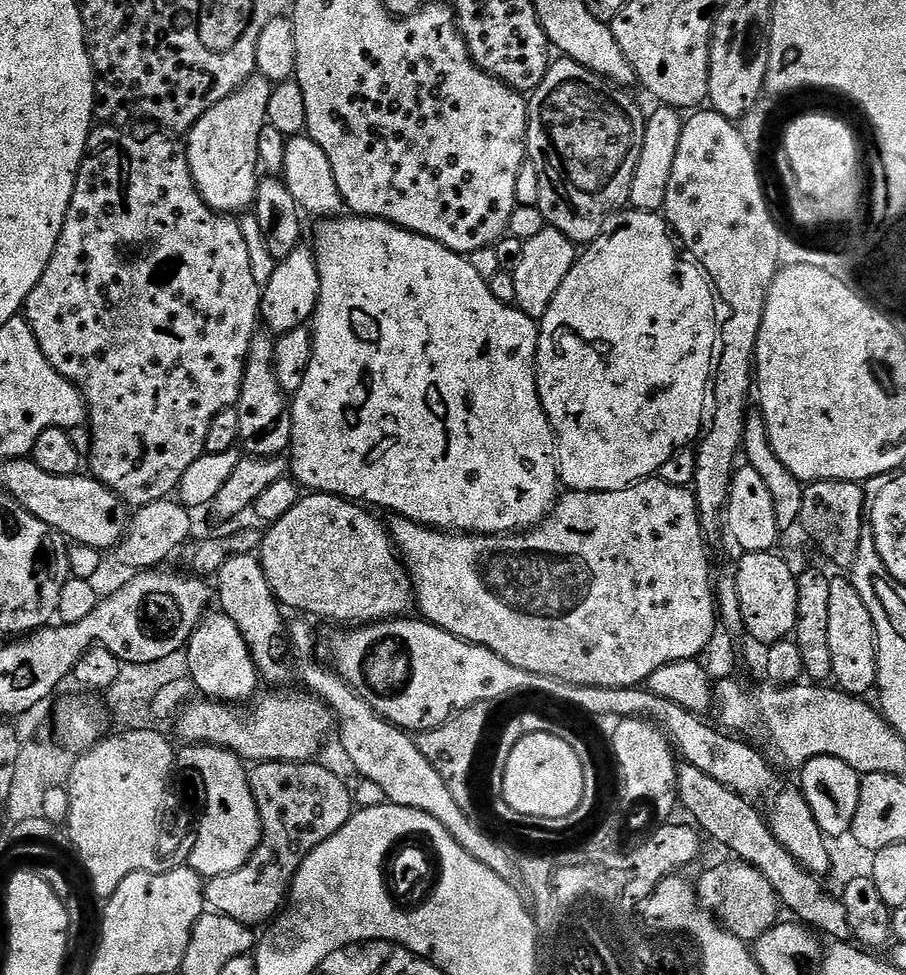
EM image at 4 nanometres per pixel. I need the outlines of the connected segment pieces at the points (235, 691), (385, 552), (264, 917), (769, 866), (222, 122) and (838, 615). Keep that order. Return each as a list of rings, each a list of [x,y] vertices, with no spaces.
[[[209,611],[188,640],[186,651],[189,660],[188,676],[201,697],[240,706],[243,700],[251,701],[257,695],[256,687],[262,684],[260,673],[246,646],[246,638],[242,638],[242,630],[230,622],[226,613]]]
[[[312,492],[301,495],[300,501],[294,505],[282,518],[278,518],[262,536],[262,543],[258,553],[260,565],[264,568],[266,578],[272,587],[272,593],[285,609],[293,608],[296,612],[305,612],[308,616],[317,616],[320,620],[333,620],[336,626],[363,626],[365,624],[378,624],[381,620],[391,620],[405,615],[404,612],[414,604],[414,593],[412,581],[408,579],[408,570],[404,567],[397,551],[396,545],[392,543],[392,537],[386,524],[383,524],[367,507],[361,506],[353,501],[345,500],[343,496],[331,496],[329,492]]]
[[[284,760],[260,762],[249,771],[248,781],[260,815],[260,841],[246,866],[234,870],[234,874],[222,874],[205,883],[204,903],[218,915],[234,918],[234,922],[264,926],[283,909],[302,862],[306,862],[308,855],[318,850],[318,846],[322,846],[326,838],[338,834],[338,830],[342,830],[342,826],[348,824],[348,819],[354,811],[354,792],[351,787],[347,788],[344,785],[344,780],[338,773],[323,768],[320,762],[307,764],[288,764]]]
[[[685,763],[679,765],[677,786],[679,788],[679,807],[685,808],[693,816],[691,819],[694,821],[695,827],[707,839],[709,836],[710,839],[717,840],[722,847],[729,848],[735,859],[745,860],[747,864],[758,869],[765,876],[766,882],[770,882],[770,886],[774,886],[781,905],[787,911],[789,908],[796,915],[793,917],[799,923],[808,925],[809,928],[825,937],[828,935],[827,939],[832,942],[848,942],[853,939],[846,906],[843,905],[842,900],[836,896],[832,897],[824,889],[825,881],[812,872],[807,872],[788,853],[786,846],[782,846],[782,842],[778,842],[774,838],[767,819],[753,801],[722,786],[722,782],[714,782],[714,778],[710,778],[710,774],[702,774],[702,770]]]
[[[251,76],[238,91],[206,110],[206,114],[202,114],[200,121],[187,133],[192,181],[200,191],[200,197],[215,212],[240,214],[253,207],[260,168],[258,134],[262,134],[268,123],[266,106],[270,106],[273,87],[272,81],[265,76]]]
[[[848,578],[830,579],[830,655],[834,657],[831,679],[841,692],[864,698],[869,695],[868,691],[876,688],[876,627],[870,618],[870,610],[866,610],[866,602],[862,602],[858,590]]]

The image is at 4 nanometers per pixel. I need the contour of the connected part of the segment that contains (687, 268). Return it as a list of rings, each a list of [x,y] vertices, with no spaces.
[[[635,210],[617,212],[615,216],[611,216],[608,219],[606,226],[598,234],[598,238],[579,253],[577,260],[574,262],[574,266],[570,270],[570,274],[566,274],[566,279],[563,280],[562,286],[558,286],[558,294],[554,294],[554,298],[550,302],[550,310],[546,310],[544,317],[538,321],[540,337],[538,338],[538,346],[536,347],[536,385],[538,386],[540,401],[544,407],[544,413],[548,415],[548,421],[552,427],[552,434],[556,437],[555,457],[558,461],[558,480],[569,492],[613,492],[614,490],[626,490],[631,484],[638,484],[641,480],[655,477],[659,473],[660,467],[670,459],[670,454],[695,445],[698,437],[701,435],[702,429],[705,427],[706,408],[704,412],[704,403],[707,400],[709,403],[710,400],[710,381],[714,376],[714,355],[718,350],[718,318],[716,322],[718,297],[708,277],[705,276],[704,269],[691,259],[683,258],[684,260],[680,260],[679,251],[681,252],[681,249],[678,247],[677,237],[674,235],[672,229],[669,228],[668,221],[664,219],[660,212],[638,212]]]

